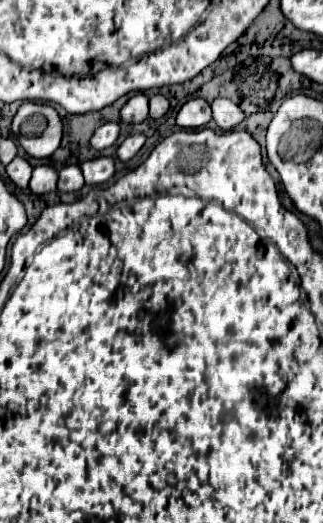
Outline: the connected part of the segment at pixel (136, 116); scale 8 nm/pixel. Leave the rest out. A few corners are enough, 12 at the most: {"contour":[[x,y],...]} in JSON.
{"contour":[[134,94],[122,108],[122,120],[148,118],[148,96]]}

